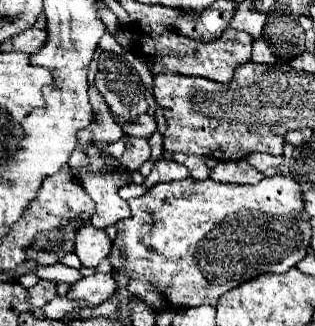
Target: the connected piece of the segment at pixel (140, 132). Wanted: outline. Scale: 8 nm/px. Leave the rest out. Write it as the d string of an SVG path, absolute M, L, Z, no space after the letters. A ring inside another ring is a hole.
M142 113L136 121L136 125L128 125L128 129L124 129L126 135L134 135L134 137L144 137L150 139L152 133L156 131L156 119L148 113Z

